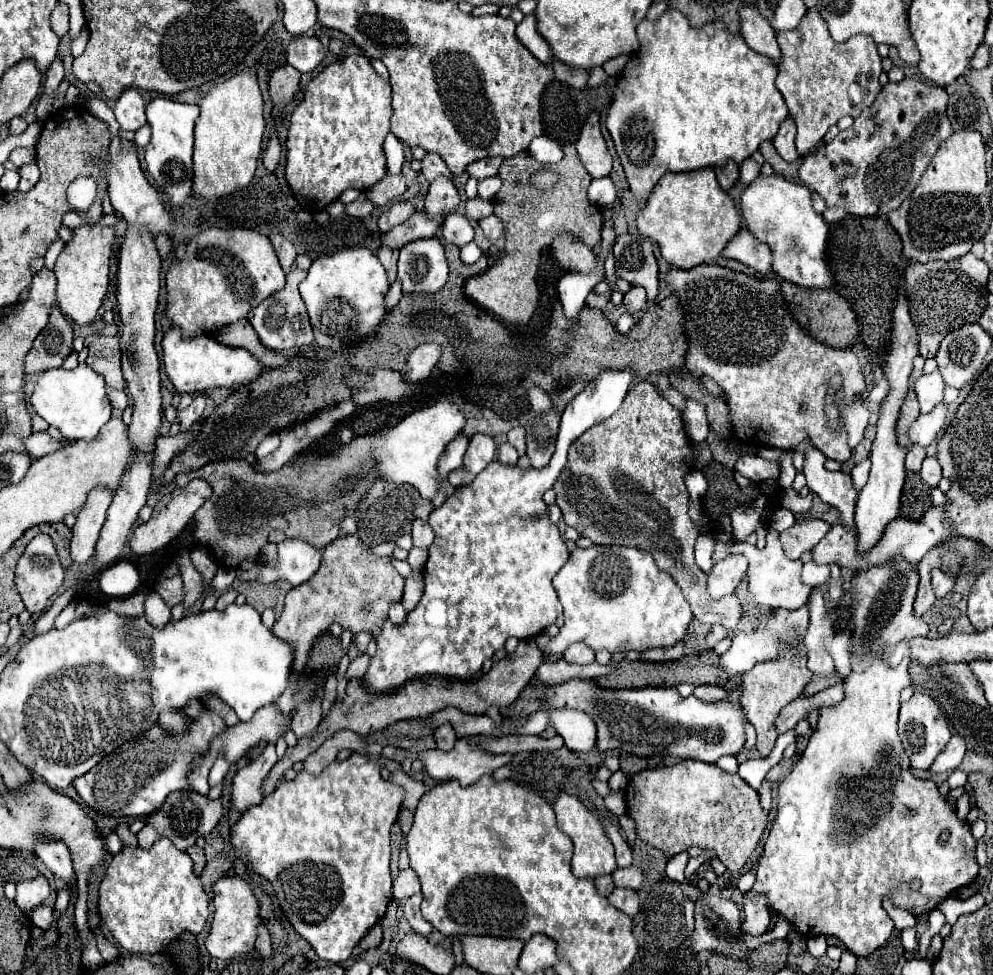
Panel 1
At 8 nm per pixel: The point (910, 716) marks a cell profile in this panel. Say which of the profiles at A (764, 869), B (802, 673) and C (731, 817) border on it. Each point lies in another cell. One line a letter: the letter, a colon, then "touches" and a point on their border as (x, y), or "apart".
A: touches (900, 738)
B: apart
C: apart

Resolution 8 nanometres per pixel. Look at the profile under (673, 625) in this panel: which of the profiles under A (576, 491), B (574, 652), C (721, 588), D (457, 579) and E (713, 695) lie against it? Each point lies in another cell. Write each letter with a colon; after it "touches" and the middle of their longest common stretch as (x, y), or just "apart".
A: touches (657, 567)
B: touches (579, 642)
C: apart
D: touches (555, 588)
E: apart

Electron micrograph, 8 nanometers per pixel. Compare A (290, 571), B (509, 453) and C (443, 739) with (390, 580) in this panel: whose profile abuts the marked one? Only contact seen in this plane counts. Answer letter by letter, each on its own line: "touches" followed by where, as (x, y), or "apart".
A: touches (314, 573)
B: apart
C: apart

